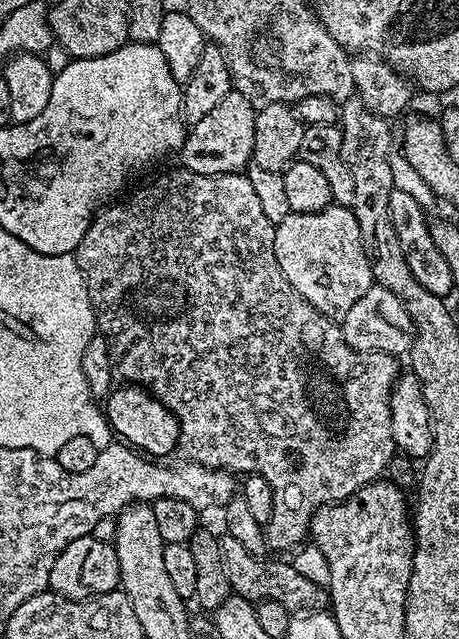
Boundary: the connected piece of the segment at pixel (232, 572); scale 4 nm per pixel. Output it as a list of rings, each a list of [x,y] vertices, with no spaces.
[[[228,535],[222,538],[221,552],[223,553],[224,568],[230,590],[239,596],[243,596],[252,603],[263,600],[273,600],[279,602],[291,613],[302,610],[324,610],[328,606],[328,590],[315,582],[308,580],[307,577],[295,573],[292,562],[277,561],[247,553],[247,549],[240,545],[239,541]]]

